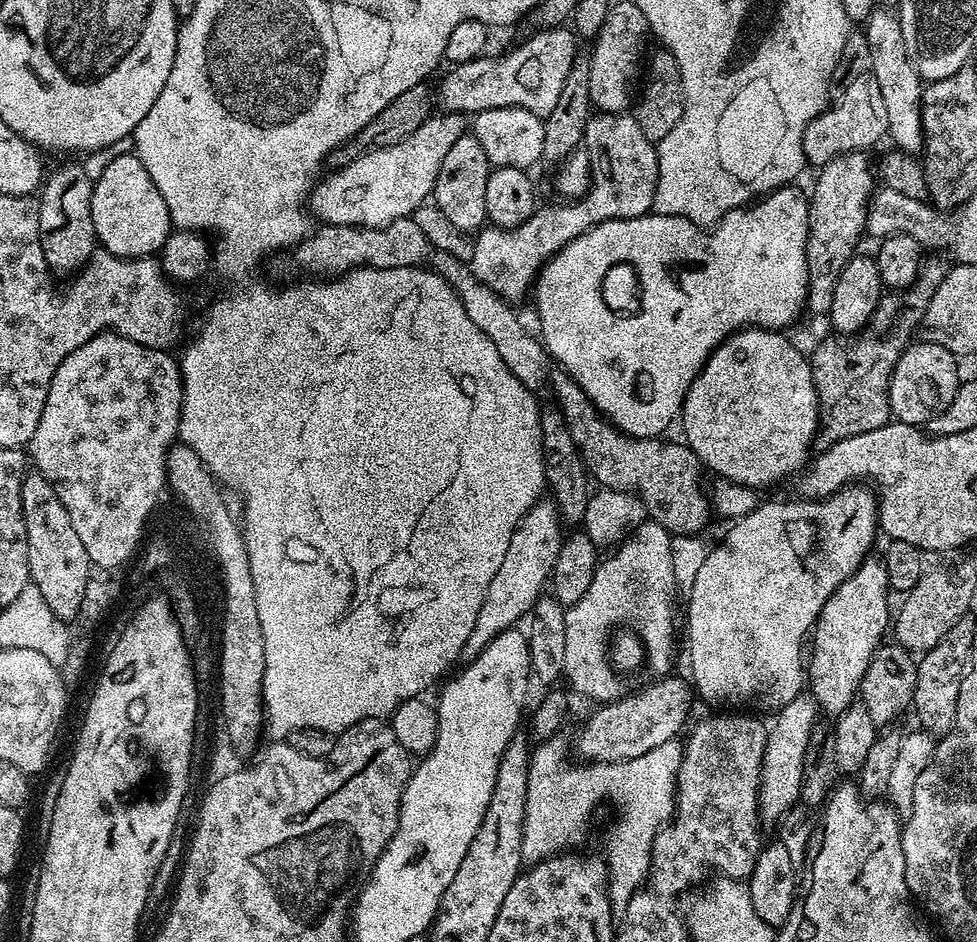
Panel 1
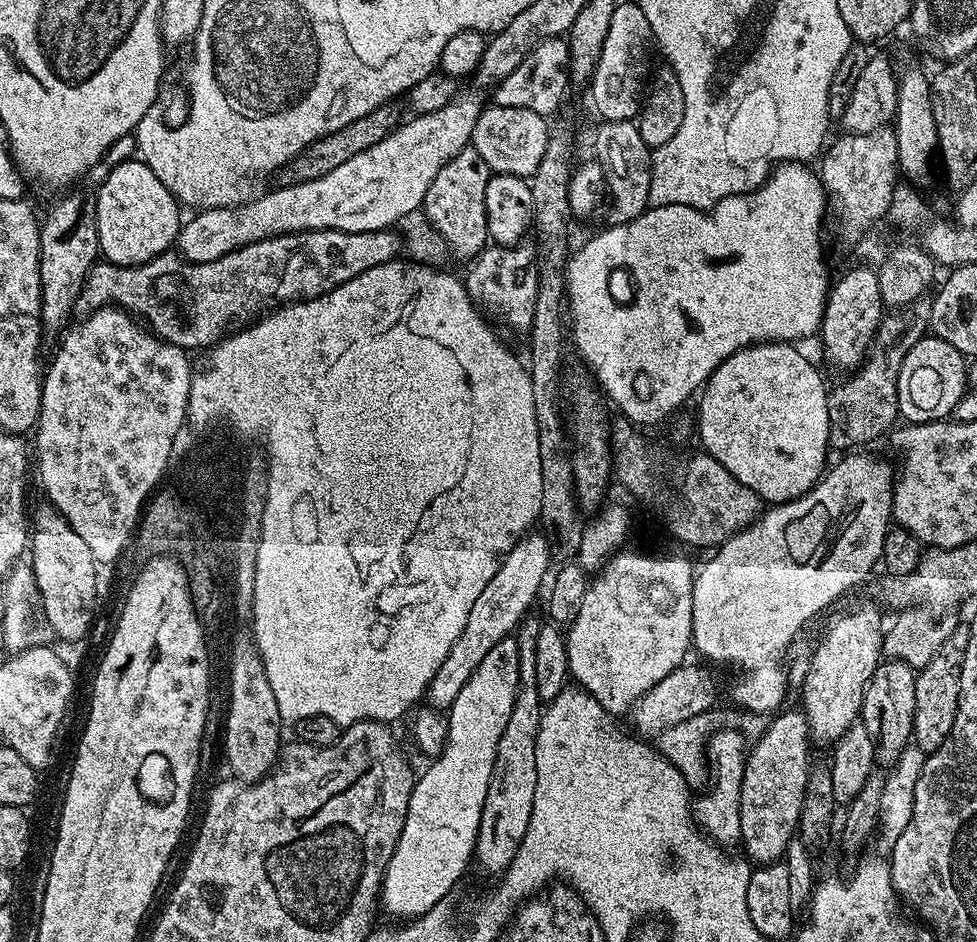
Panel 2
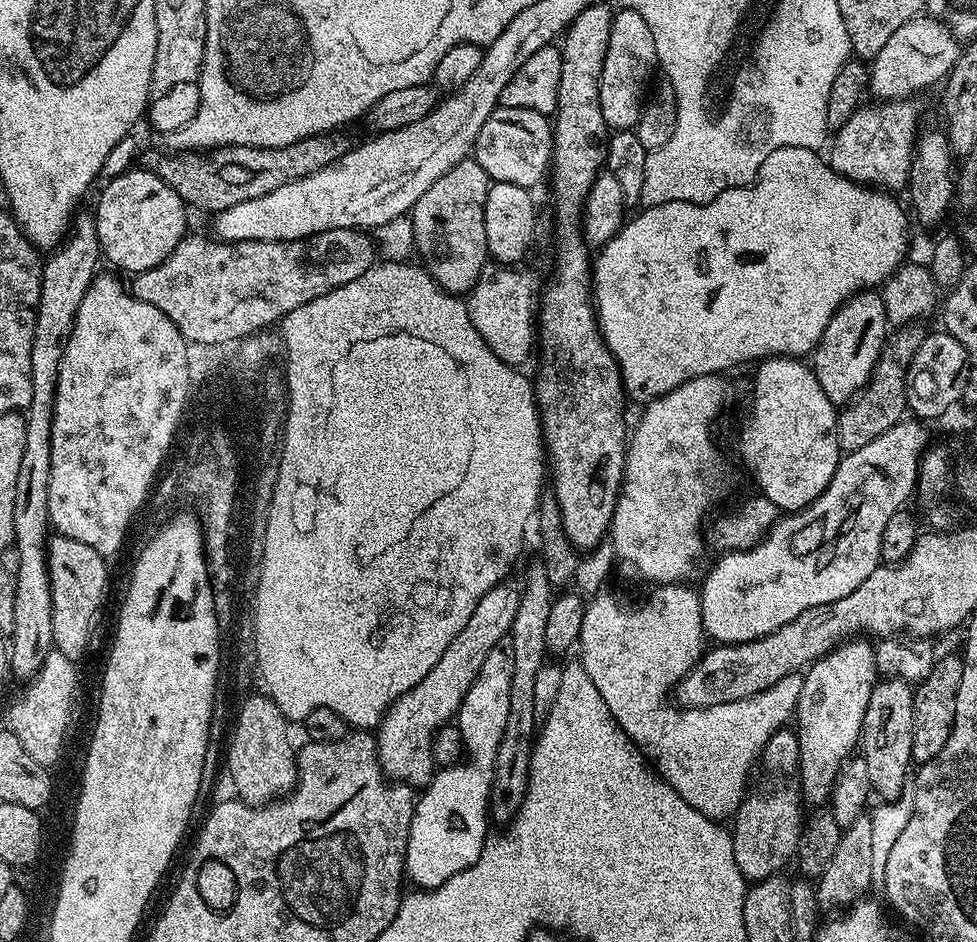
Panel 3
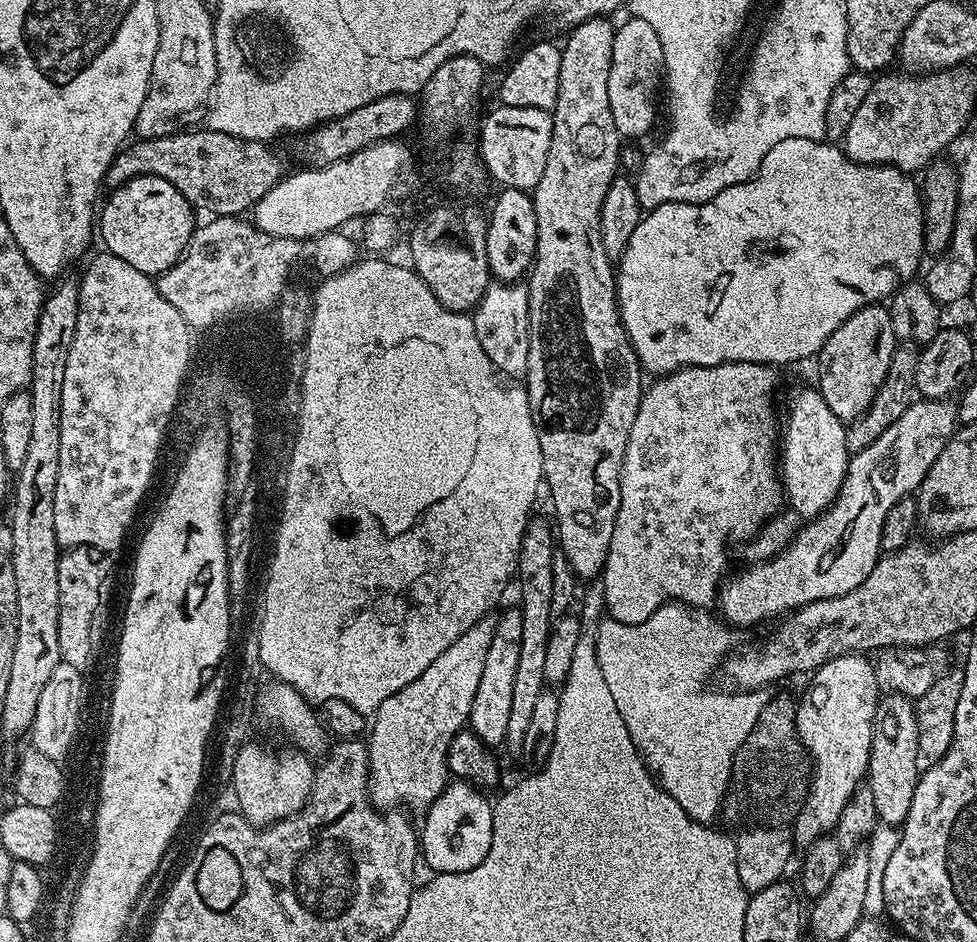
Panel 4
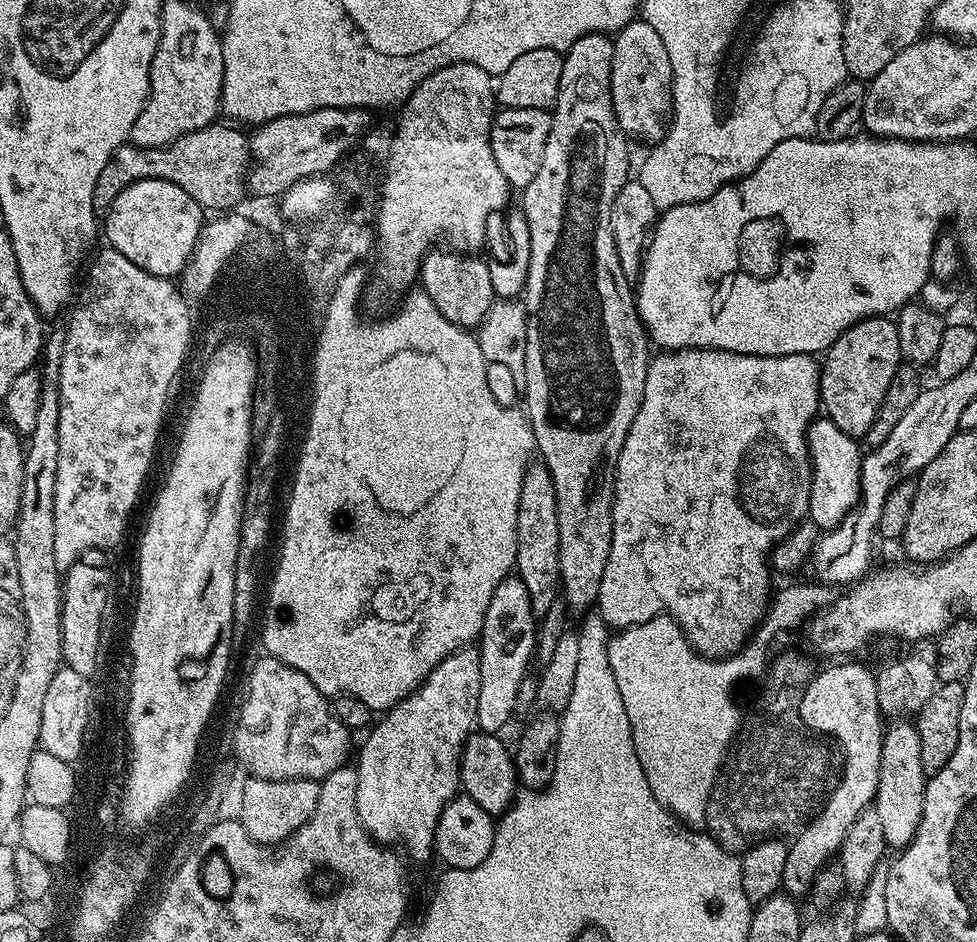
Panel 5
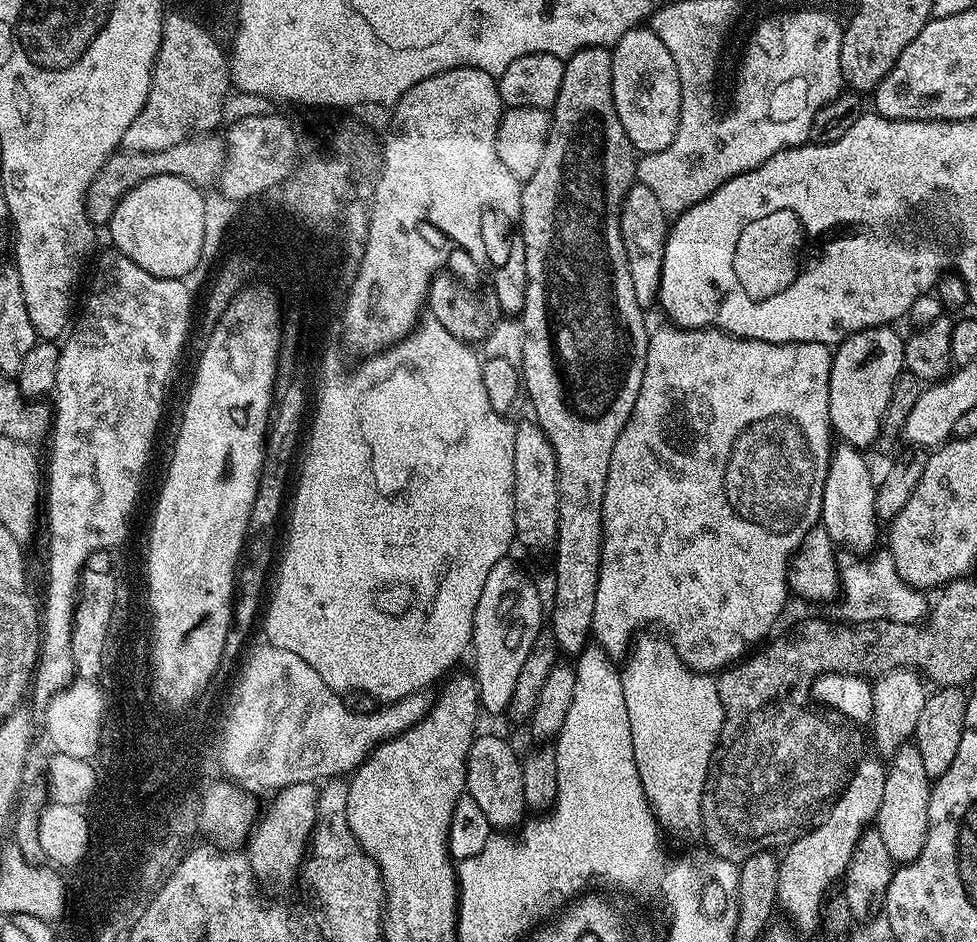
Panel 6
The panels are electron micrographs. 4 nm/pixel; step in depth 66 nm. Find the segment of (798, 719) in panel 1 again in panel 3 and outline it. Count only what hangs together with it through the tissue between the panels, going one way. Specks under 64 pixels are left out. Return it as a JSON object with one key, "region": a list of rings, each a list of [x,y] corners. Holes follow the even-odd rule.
{"region":[[[781,730],[766,742],[762,753],[764,772],[768,777],[749,791],[740,801],[740,808],[731,825],[734,862],[742,870],[745,881],[755,882],[783,873],[788,863],[793,863],[796,847],[800,841],[802,815],[802,789],[797,780],[800,767],[798,738],[795,731]]]}

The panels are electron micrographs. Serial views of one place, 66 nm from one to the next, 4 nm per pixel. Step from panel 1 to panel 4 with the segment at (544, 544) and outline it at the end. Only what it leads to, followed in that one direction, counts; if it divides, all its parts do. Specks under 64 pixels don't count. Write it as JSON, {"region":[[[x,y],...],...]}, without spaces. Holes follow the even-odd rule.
{"region":[[[491,615],[483,616],[466,634],[458,638],[450,646],[450,650],[442,650],[430,667],[422,670],[410,686],[402,686],[398,694],[390,694],[382,706],[371,717],[370,731],[366,736],[368,745],[368,797],[377,809],[384,810],[389,806],[404,806],[427,809],[442,794],[442,790],[450,783],[448,770],[448,750],[452,736],[458,734],[469,723],[468,715],[474,702],[474,694],[478,694],[478,681],[482,679],[482,670],[486,666],[486,654],[490,654],[490,646],[494,642],[496,620]]]}

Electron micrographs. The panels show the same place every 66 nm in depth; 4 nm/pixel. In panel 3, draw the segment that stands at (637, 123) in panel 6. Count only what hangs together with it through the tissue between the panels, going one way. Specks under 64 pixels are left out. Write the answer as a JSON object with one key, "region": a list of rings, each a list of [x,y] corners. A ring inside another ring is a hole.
{"region":[[[620,8],[612,18],[610,42],[606,46],[606,62],[600,79],[600,109],[609,129],[635,129],[646,103],[648,79],[657,68],[654,34],[650,34],[646,18],[629,8]]]}

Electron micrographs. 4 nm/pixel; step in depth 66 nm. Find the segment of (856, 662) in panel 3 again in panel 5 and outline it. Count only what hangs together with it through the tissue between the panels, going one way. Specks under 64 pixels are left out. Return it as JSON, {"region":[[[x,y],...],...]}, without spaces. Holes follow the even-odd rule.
{"region":[[[852,662],[829,663],[832,664],[829,668],[813,675],[801,694],[800,724],[817,737],[829,736],[840,743],[844,751],[844,769],[836,789],[827,793],[822,811],[788,844],[783,891],[793,898],[800,898],[803,892],[805,895],[811,889],[818,870],[839,853],[845,834],[858,814],[875,801],[878,790],[882,737],[886,727],[878,706],[878,686],[873,669],[864,664],[848,663]]]}

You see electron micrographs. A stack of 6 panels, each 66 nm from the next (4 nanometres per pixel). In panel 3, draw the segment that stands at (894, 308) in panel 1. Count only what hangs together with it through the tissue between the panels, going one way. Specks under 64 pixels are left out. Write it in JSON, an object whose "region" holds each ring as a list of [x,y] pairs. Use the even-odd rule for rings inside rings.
{"region":[[[919,323],[897,327],[885,342],[882,354],[874,366],[874,374],[868,379],[867,386],[839,409],[836,417],[836,437],[840,443],[841,453],[862,450],[862,446],[874,442],[874,438],[886,434],[886,430],[890,430],[905,419],[910,362],[918,346],[922,346],[926,335],[925,329],[920,328],[923,327]]]}

